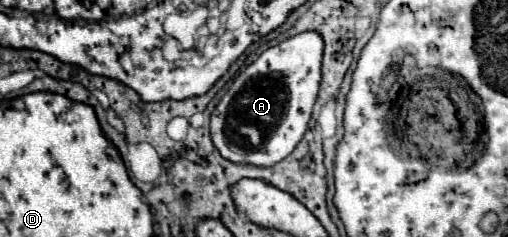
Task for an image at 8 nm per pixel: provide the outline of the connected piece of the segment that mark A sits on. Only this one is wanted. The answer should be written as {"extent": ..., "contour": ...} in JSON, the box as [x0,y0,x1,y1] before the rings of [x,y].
{"extent":[211,30,321,166],"contour":[[[307,30],[267,48],[231,84],[211,114],[211,140],[223,158],[237,164],[273,166],[301,142],[321,82],[321,34]]]}

